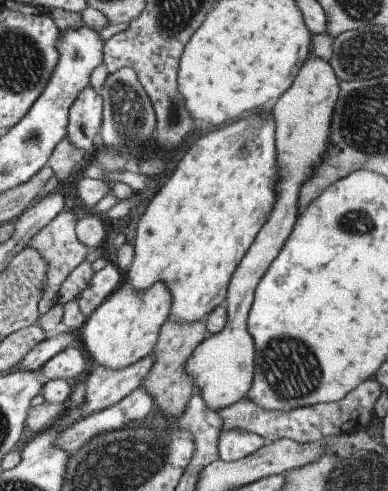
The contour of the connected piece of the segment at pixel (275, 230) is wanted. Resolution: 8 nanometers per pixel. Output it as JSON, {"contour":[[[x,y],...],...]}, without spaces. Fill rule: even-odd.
{"contour":[[[309,55],[295,75],[292,85],[268,109],[274,120],[276,200],[267,220],[252,240],[244,258],[238,262],[228,282],[223,302],[226,308],[225,326],[202,340],[193,349],[184,366],[184,372],[194,383],[195,392],[214,413],[245,398],[249,390],[254,371],[254,344],[246,331],[246,316],[259,279],[279,254],[296,221],[299,189],[328,151],[329,125],[338,97],[338,81],[329,63]]]}

